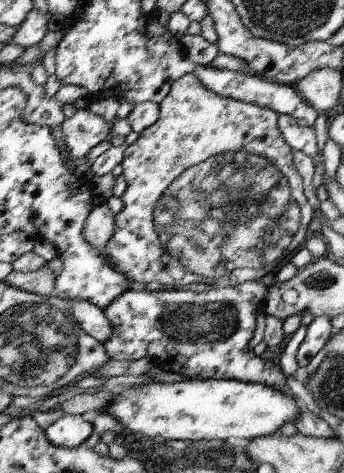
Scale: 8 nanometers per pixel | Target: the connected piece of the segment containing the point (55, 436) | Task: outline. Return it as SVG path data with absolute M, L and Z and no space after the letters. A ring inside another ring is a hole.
M65 414L57 422L53 422L49 428L45 428L45 436L53 446L73 450L73 448L85 444L91 430L93 430L93 424L85 422L81 416Z

